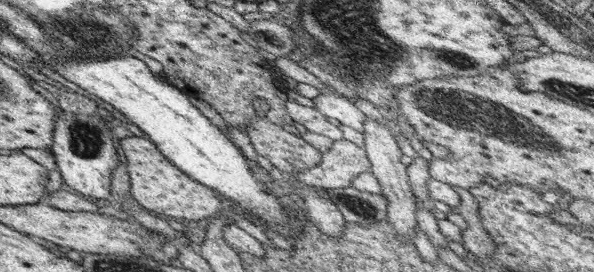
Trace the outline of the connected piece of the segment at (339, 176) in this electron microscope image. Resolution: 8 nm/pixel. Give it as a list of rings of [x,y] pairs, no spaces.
[[[347,139],[335,140],[332,147],[323,154],[323,158],[319,164],[316,164],[313,168],[306,170],[304,173],[297,175],[295,179],[289,177],[291,180],[298,180],[302,185],[311,185],[316,188],[328,189],[346,189],[353,187],[353,181],[364,172],[371,169],[371,163],[369,162],[367,152],[357,144]]]

